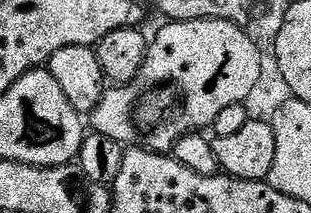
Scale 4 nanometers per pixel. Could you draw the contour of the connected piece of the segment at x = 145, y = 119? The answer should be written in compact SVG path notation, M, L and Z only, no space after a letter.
M192 20L191 22L172 22L167 21L166 27L159 32L155 38L149 43L146 59L140 68L140 72L136 72L136 76L125 84L114 84L107 89L102 95L100 104L95 108L92 115L94 121L93 129L104 136L112 136L112 140L122 143L126 148L141 148L144 150L157 150L159 152L173 151L176 140L180 140L184 135L193 132L202 132L207 128L213 127L216 116L220 116L220 112L224 112L224 108L228 108L231 104L237 102L245 103L248 92L252 92L252 88L256 88L256 80L260 80L260 60L262 59L262 51L249 36L249 33L239 23L225 22L224 20Z

